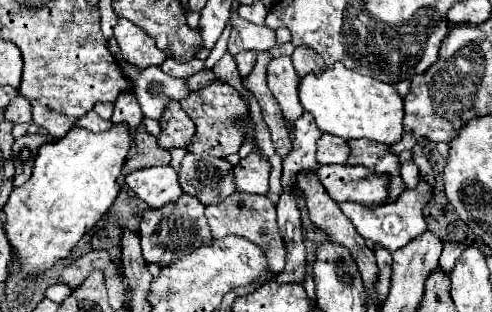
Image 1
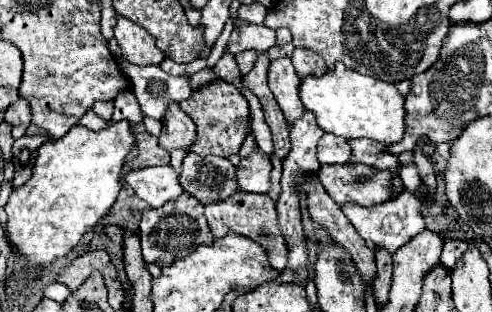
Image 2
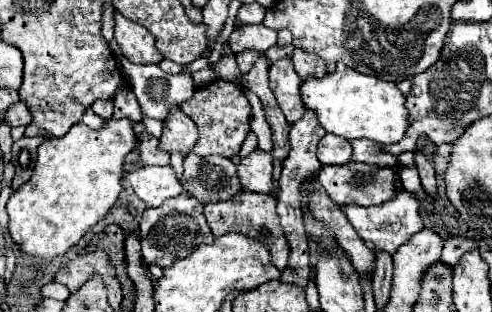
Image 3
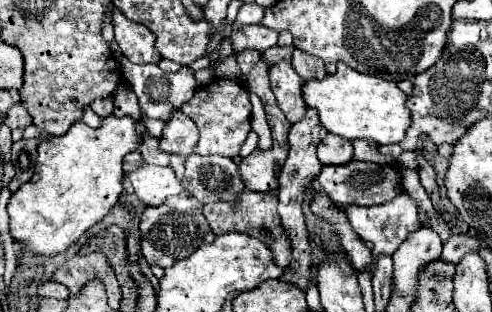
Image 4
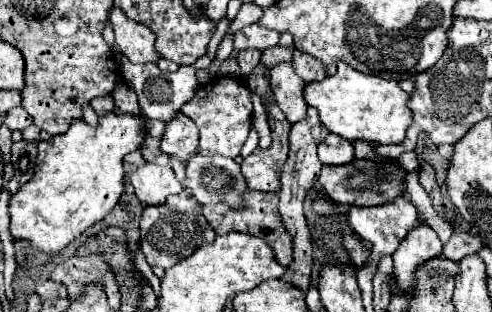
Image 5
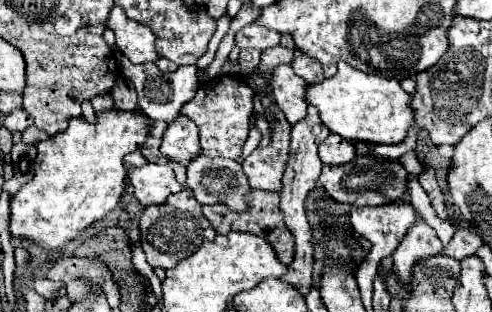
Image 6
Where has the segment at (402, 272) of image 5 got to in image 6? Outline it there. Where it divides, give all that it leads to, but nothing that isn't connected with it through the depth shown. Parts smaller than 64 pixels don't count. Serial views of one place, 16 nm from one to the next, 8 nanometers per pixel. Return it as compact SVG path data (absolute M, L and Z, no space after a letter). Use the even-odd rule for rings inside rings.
M418 218L410 226L410 230L402 238L402 242L398 244L396 252L392 254L394 272L398 272L400 280L408 282L408 276L412 274L412 264L416 264L416 260L428 258L438 252L442 252L442 244L440 244L434 228L430 228L422 218Z

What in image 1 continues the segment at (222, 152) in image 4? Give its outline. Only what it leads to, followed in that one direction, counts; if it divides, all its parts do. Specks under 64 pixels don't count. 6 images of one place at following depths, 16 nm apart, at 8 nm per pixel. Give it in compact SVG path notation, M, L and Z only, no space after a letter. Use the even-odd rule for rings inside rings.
M214 80L210 86L192 92L184 102L180 102L180 106L184 108L184 112L188 112L188 116L196 124L196 140L188 146L190 152L200 154L200 156L212 154L212 156L220 156L220 158L238 154L238 150L244 142L244 132L248 128L248 124L246 124L248 102L236 92L234 86L230 86L222 80Z

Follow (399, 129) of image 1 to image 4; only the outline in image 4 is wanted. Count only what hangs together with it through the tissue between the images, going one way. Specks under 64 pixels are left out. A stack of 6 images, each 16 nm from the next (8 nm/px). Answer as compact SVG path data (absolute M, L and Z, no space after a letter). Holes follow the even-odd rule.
M344 62L338 64L336 74L326 76L324 80L306 82L302 94L306 106L318 110L320 124L346 140L362 138L376 144L398 144L412 124L412 114L406 108L408 94L404 94L394 80L388 82L378 76L360 74Z

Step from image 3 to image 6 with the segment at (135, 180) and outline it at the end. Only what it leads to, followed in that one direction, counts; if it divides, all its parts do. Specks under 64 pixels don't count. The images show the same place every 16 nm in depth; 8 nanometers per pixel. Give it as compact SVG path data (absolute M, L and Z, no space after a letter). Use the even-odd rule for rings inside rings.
M148 162L140 168L130 168L128 178L134 186L134 196L142 208L148 208L152 204L164 204L170 194L182 190L170 164L162 166Z

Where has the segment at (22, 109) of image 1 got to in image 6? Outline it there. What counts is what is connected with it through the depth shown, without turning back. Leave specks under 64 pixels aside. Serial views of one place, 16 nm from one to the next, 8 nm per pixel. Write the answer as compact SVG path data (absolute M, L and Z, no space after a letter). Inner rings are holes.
M20 110L20 112L12 112L12 114L6 116L4 126L6 126L12 134L14 134L14 132L24 132L28 126L32 126L32 118L30 118L24 110Z

